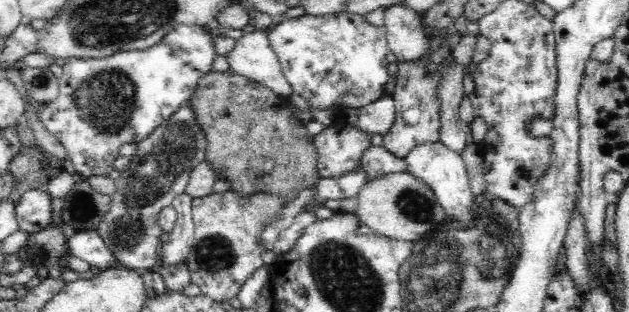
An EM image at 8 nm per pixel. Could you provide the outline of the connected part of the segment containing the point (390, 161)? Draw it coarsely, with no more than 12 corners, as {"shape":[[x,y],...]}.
{"shape":[[382,145],[363,151],[359,166],[371,179],[407,172],[404,159]]}

